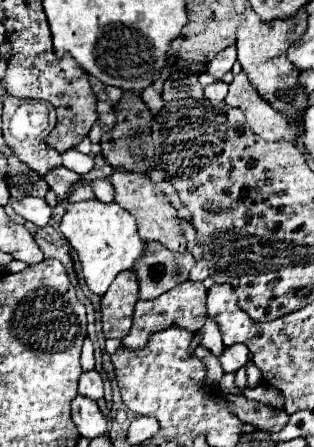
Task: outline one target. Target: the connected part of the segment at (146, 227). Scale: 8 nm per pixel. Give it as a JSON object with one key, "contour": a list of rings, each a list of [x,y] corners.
{"contour":[[[114,168],[112,176],[108,180],[114,186],[114,200],[136,218],[138,232],[140,232],[140,238],[144,242],[156,240],[156,242],[168,246],[168,250],[174,250],[174,252],[186,250],[186,240],[182,238],[180,226],[178,226],[180,216],[170,206],[168,198],[162,194],[162,190],[156,186],[156,182],[152,182],[146,174],[130,172],[130,170],[124,170],[124,168]]]}

